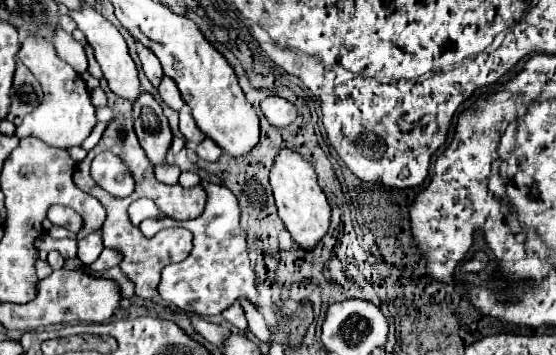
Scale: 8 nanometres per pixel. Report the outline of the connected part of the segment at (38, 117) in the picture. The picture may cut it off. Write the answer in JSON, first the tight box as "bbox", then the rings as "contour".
{"bbox":[17,35,97,149],"contour":[[[23,35],[23,45],[19,49],[19,59],[29,67],[35,79],[41,83],[45,99],[43,103],[31,111],[23,123],[17,127],[17,137],[35,135],[47,145],[67,149],[71,145],[81,145],[97,123],[95,107],[91,103],[89,91],[81,75],[63,59],[57,57],[55,47],[47,39],[33,39],[33,35]]]}

